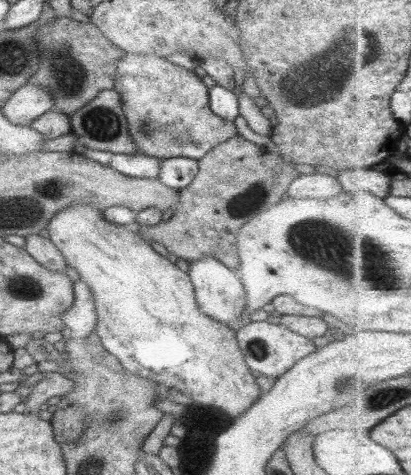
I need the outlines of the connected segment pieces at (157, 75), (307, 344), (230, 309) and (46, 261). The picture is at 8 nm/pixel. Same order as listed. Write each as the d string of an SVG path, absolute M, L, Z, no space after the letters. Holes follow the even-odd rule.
M124 53L123 58L115 63L114 90L121 98L123 115L127 119L127 135L134 144L136 152L153 158L171 158L184 156L185 158L199 160L206 152L215 148L218 144L238 135L232 122L221 120L210 112L208 106L207 86L195 76L192 71L170 64L163 57L152 55L139 55ZM181 123L185 127L186 137L180 141L165 132L165 125Z
M250 321L249 324L241 326L234 335L248 369L254 374L275 379L289 370L297 360L316 349L311 339L297 335L281 324L269 324L265 321Z
M202 256L199 260L189 262L188 267L187 274L199 312L221 325L231 327L244 314L246 307L245 291L236 270L227 268L212 256Z
M37 233L24 236L22 249L32 256L41 266L53 272L64 272L66 267L65 259L58 248L46 237L43 238Z

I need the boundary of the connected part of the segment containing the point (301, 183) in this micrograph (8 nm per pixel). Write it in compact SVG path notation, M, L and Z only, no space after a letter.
M333 172L333 176L325 174L300 174L295 178L287 188L286 196L288 198L323 198L327 199L336 196L342 191Z

